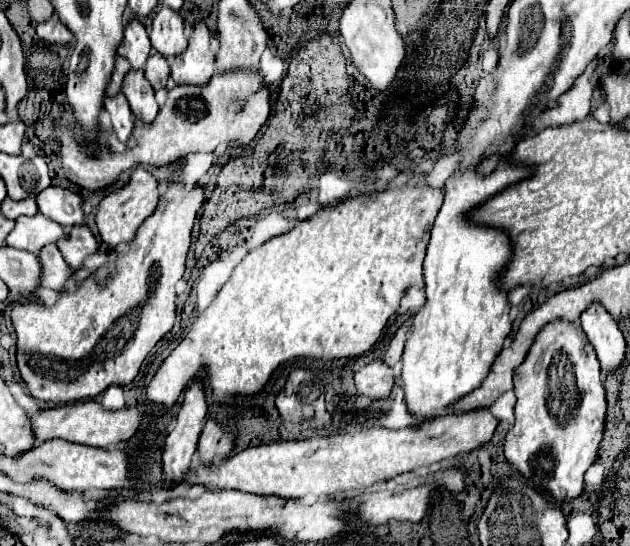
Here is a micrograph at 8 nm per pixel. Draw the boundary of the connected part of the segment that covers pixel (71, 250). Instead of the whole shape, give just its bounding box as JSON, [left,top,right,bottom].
[57,225,97,269]

